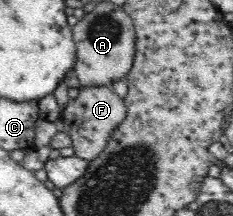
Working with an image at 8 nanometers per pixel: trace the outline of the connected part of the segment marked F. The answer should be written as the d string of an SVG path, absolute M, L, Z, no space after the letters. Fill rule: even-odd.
M80 85L76 98L69 98L61 111L59 127L69 133L73 139L74 155L90 163L107 144L110 132L123 120L123 111L127 110L123 99L115 94L109 85Z

